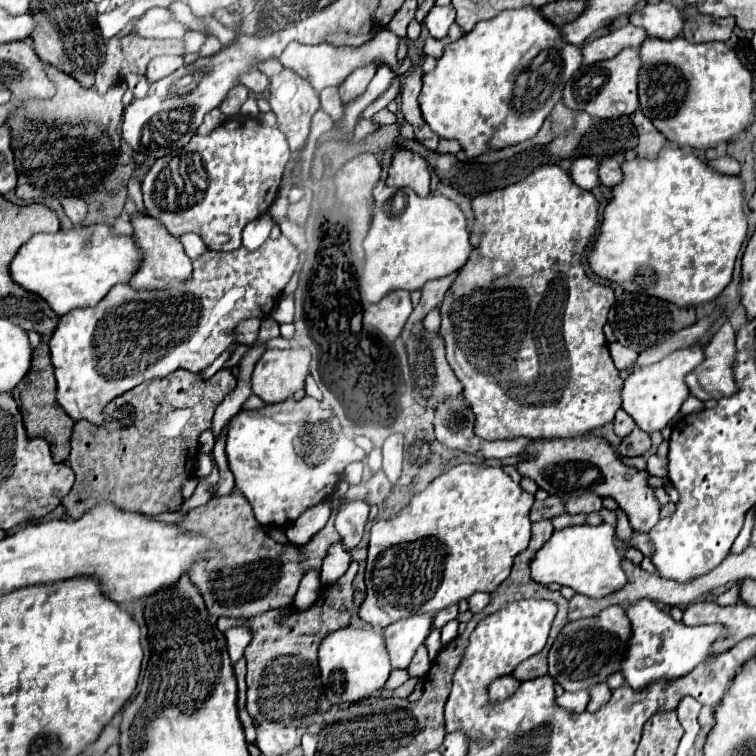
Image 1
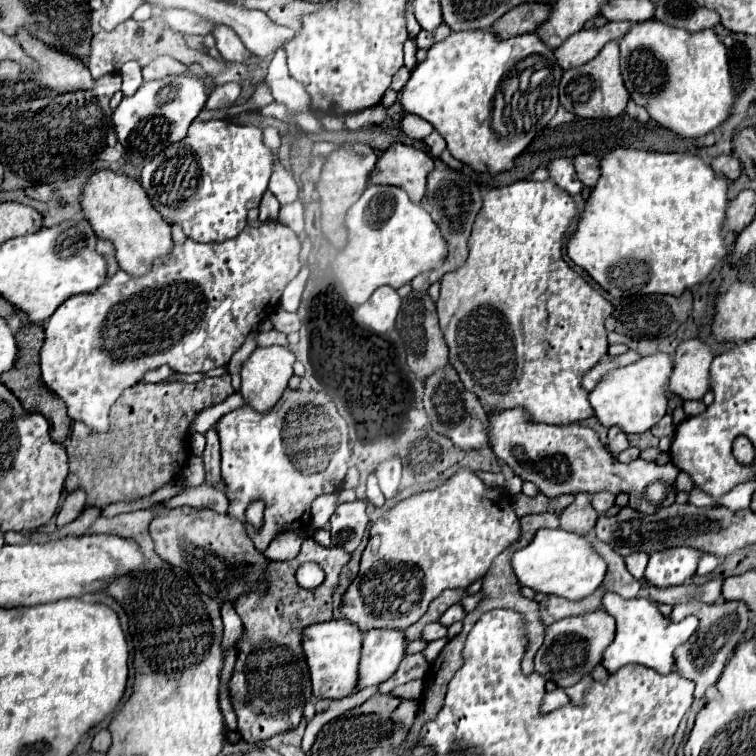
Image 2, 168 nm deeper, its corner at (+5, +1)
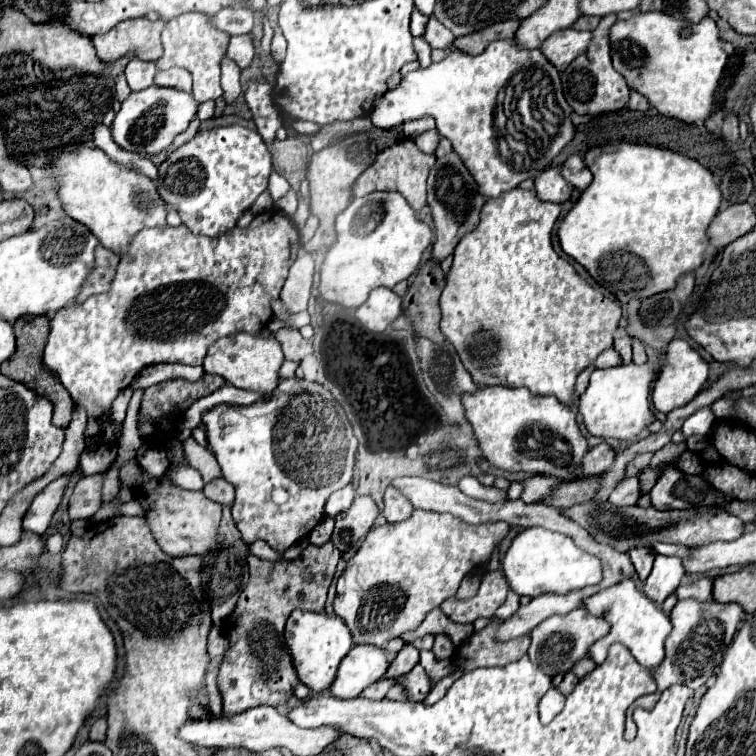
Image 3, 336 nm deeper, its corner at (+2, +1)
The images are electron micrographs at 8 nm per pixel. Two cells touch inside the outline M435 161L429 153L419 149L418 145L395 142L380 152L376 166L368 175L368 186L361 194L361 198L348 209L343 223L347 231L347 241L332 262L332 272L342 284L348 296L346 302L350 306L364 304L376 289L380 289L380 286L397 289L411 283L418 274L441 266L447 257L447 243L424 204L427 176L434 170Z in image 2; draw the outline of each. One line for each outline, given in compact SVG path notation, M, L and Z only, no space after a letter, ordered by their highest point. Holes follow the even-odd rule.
M392 143L377 158L368 175L369 184L402 188L415 204L424 202L427 176L434 170L435 159L417 146Z
M368 183L361 198L348 209L343 224L347 231L347 241L332 262L332 272L342 284L348 296L346 302L350 306L364 304L376 289L380 289L380 286L397 289L411 283L418 274L441 266L442 261L447 257L447 243L426 204L411 202L408 194L397 186L377 186Z

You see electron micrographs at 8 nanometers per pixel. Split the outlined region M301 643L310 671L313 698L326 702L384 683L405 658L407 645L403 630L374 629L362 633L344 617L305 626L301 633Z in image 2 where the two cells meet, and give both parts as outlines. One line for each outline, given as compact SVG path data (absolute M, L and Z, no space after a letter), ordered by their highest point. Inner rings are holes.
M344 617L305 626L301 633L301 643L315 700L330 702L345 698L356 691L363 636L364 633Z
M374 629L365 632L362 641L356 691L384 683L389 675L394 674L398 665L400 665L400 661L405 658L406 645L403 630Z

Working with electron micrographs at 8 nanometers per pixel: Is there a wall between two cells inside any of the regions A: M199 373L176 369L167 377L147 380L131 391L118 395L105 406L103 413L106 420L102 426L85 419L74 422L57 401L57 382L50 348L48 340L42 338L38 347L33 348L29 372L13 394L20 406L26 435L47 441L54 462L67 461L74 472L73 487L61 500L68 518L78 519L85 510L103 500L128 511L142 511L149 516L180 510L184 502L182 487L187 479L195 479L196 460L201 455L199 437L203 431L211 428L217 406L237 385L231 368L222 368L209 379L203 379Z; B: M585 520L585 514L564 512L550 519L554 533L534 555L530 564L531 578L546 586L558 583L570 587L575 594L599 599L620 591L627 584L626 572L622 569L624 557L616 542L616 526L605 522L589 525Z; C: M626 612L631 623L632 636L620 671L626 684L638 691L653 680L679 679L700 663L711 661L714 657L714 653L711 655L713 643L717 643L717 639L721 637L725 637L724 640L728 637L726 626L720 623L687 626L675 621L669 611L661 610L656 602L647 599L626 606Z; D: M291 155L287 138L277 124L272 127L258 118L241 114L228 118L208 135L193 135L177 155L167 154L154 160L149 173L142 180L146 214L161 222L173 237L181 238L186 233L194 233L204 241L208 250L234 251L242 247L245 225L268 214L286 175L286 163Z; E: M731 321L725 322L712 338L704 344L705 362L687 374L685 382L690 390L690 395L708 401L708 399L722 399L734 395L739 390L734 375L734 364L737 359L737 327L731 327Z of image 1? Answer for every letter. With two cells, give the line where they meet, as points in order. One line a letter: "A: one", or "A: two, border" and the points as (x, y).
A: two, border (74, 422), (69, 440), (67, 460)
B: two, border (585, 524), (570, 525), (554, 530)
C: one
D: one
E: one

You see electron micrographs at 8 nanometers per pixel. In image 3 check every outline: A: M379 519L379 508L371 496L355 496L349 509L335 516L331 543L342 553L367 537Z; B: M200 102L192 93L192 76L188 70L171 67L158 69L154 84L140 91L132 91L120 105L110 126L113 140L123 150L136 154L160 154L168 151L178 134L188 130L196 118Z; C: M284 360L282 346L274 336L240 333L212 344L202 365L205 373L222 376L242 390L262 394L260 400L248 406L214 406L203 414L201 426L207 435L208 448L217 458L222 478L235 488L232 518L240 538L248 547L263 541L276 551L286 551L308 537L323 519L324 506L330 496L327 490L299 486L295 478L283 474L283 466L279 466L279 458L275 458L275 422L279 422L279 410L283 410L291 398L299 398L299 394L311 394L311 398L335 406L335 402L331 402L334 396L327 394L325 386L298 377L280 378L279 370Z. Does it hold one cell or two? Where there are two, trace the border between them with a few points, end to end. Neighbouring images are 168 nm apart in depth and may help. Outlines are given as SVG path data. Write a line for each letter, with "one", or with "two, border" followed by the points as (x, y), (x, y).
A: one
B: two, border (154, 84), (177, 87), (191, 92)
C: two, border (282, 379), (268, 397), (262, 398)

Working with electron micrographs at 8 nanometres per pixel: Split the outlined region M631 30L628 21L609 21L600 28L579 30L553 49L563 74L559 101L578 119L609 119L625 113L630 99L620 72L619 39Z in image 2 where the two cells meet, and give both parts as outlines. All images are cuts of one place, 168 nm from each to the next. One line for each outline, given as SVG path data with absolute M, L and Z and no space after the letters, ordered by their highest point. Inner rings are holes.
M609 21L600 28L579 30L558 48L553 49L562 71L583 66L590 62L607 42L619 41L631 30L628 21Z
M618 41L607 42L590 62L563 71L559 83L559 101L578 119L609 119L625 113L630 99L620 72Z

